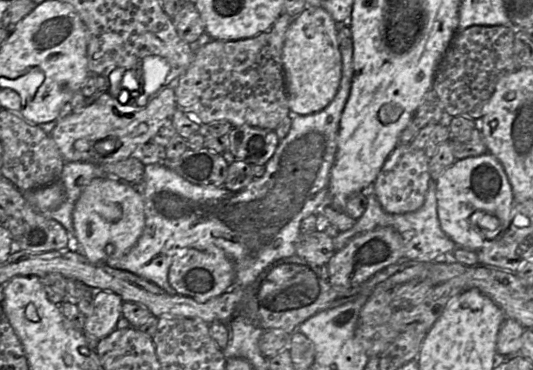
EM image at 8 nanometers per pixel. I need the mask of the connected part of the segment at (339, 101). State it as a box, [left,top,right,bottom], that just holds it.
[106,39,354,295]

